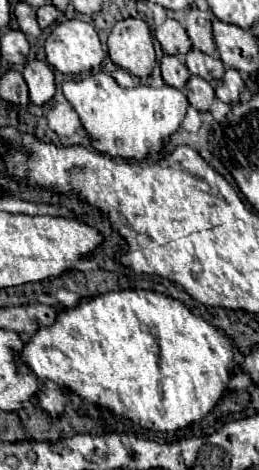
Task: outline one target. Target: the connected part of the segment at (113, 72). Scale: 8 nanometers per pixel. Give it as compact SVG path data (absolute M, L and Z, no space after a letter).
M107 56L98 74L84 80L66 80L62 84L66 100L78 112L82 126L92 136L96 150L110 156L144 160L148 154L156 154L164 140L180 128L188 108L186 94L164 82L159 65L155 66L151 76L156 87L136 84L129 72L117 68Z

